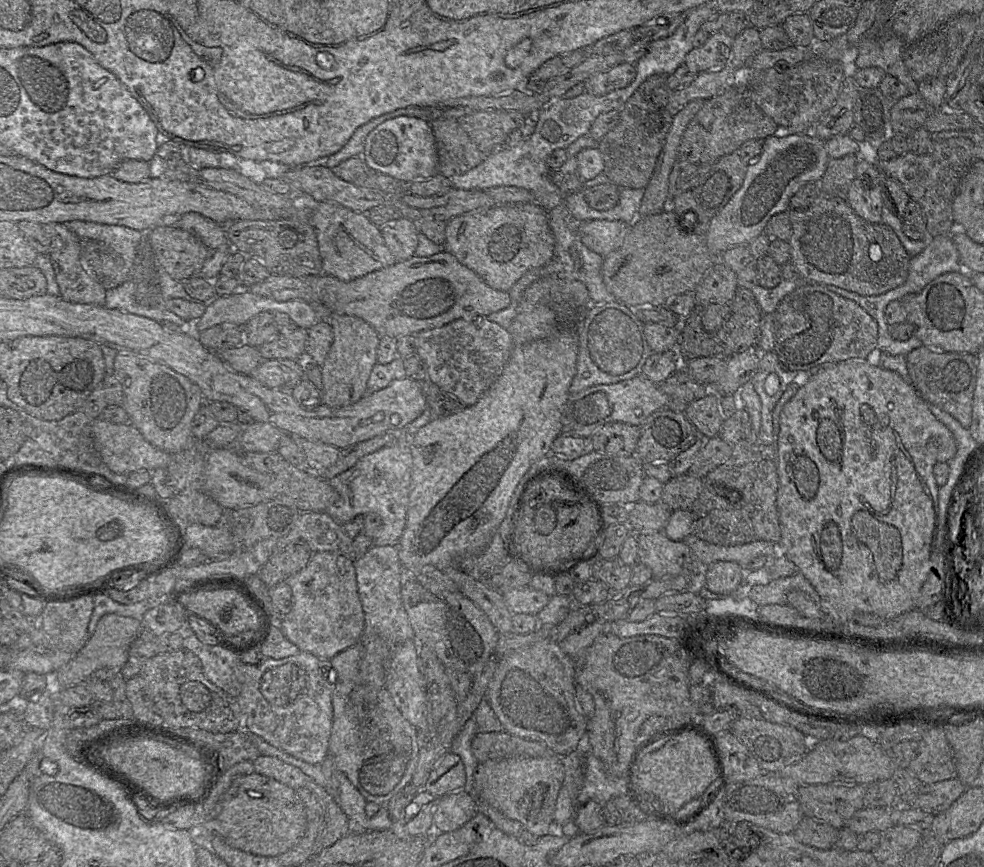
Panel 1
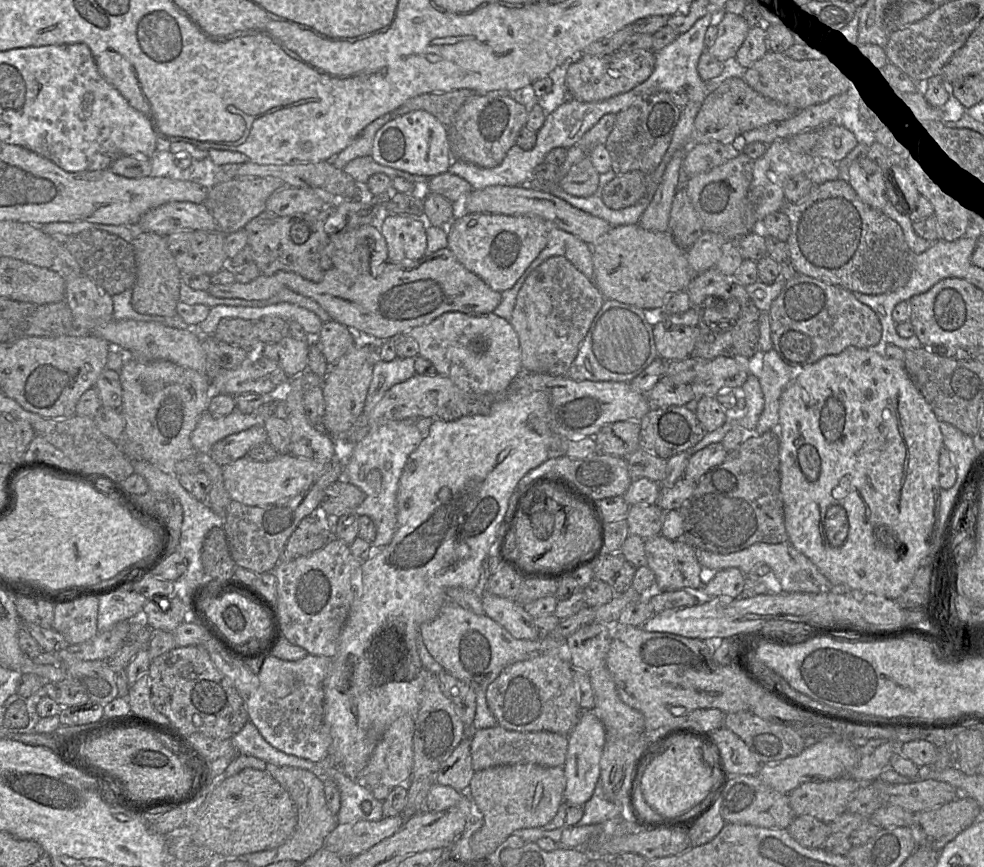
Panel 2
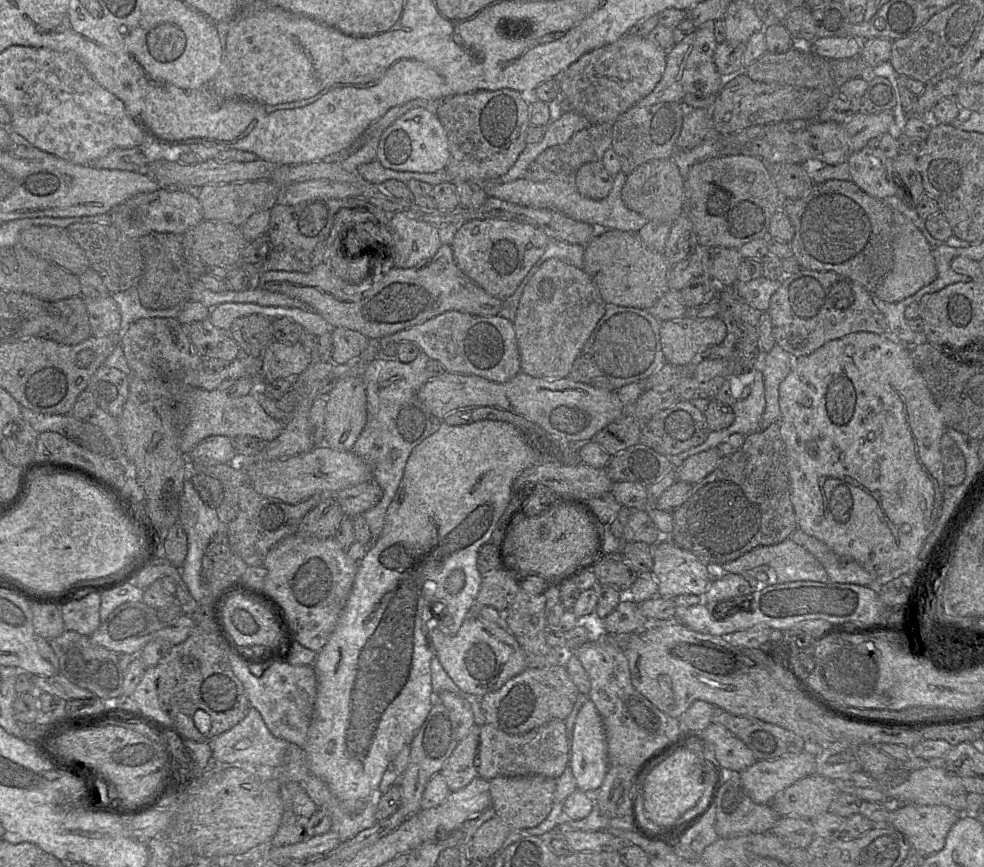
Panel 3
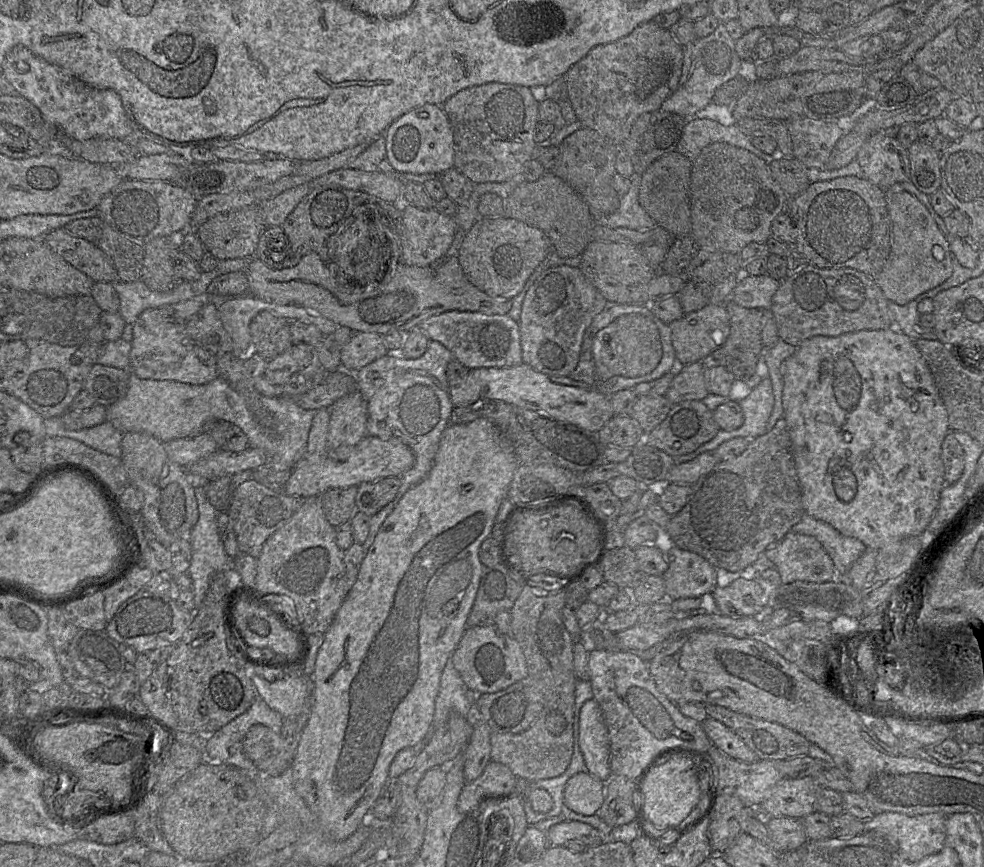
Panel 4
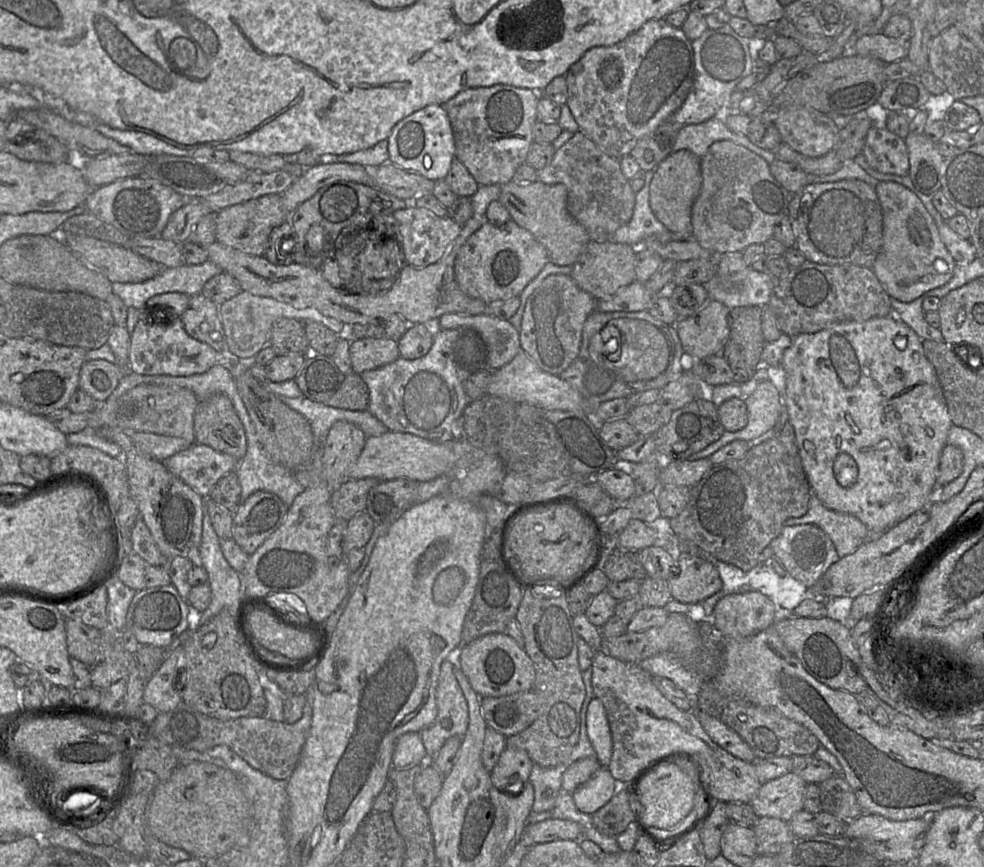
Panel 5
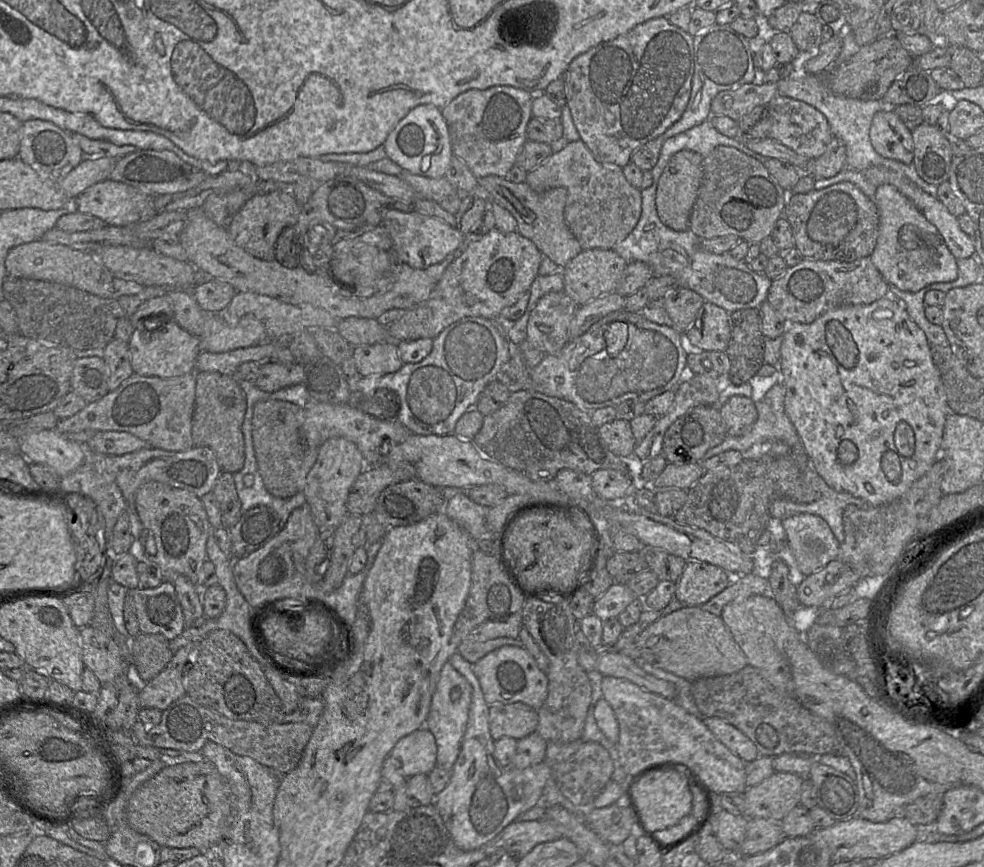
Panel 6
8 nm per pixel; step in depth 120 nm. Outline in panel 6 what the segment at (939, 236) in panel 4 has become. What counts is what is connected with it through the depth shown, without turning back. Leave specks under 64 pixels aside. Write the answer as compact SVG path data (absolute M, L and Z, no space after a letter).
M890 184L876 187L874 203L878 209L879 227L876 246L869 258L889 286L918 292L930 284L952 282L957 278L957 259L936 227L896 187Z

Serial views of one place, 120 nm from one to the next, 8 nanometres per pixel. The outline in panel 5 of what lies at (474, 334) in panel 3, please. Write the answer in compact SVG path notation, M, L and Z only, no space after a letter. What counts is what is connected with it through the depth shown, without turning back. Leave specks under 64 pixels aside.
M445 314L437 319L441 330L468 327L476 330L487 349L487 364L496 371L520 351L519 333L508 320L486 315Z

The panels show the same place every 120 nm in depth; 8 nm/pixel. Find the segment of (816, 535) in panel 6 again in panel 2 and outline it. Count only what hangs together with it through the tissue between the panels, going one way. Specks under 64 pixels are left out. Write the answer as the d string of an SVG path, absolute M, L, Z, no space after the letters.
M755 543L748 548L730 554L716 554L709 551L697 551L697 559L701 567L719 571L726 568L738 568L742 573L750 572L756 564L766 564L775 574L783 593L821 593L830 588L823 588L806 570L796 563L788 552L788 543Z

